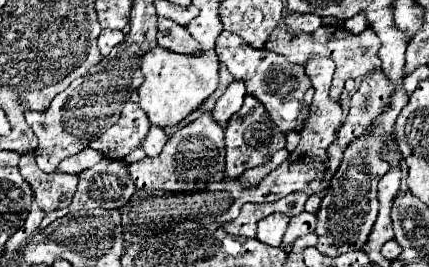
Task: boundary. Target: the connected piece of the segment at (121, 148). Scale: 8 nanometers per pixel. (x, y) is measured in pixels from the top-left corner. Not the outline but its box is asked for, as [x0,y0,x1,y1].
[89,93,151,159]

